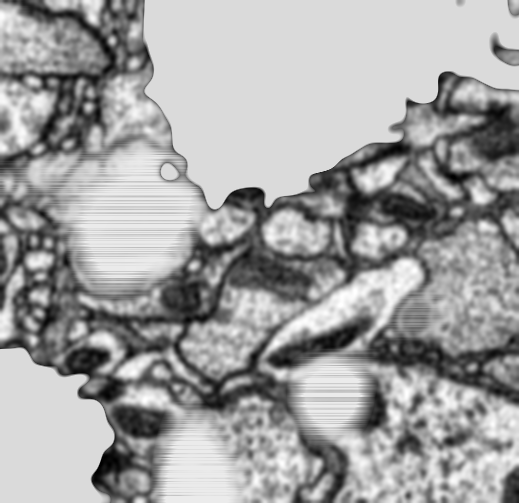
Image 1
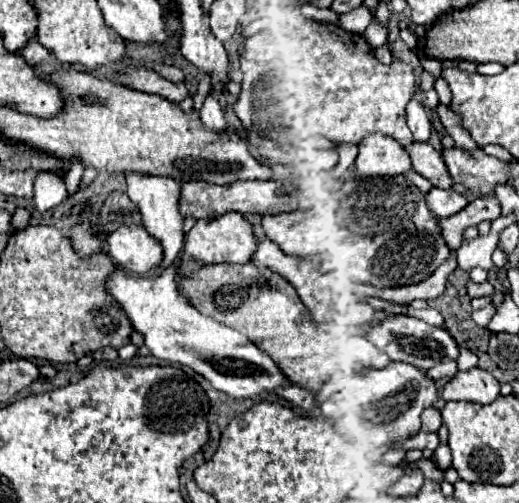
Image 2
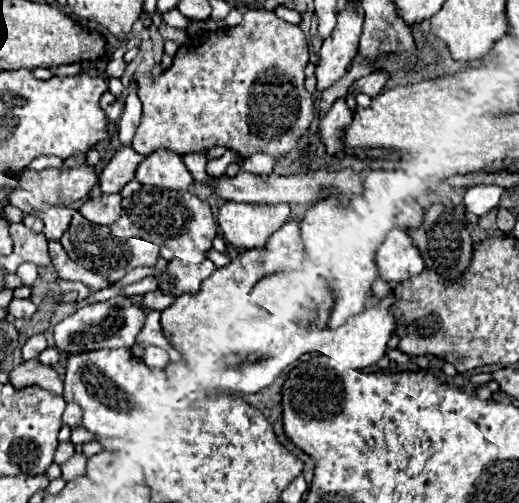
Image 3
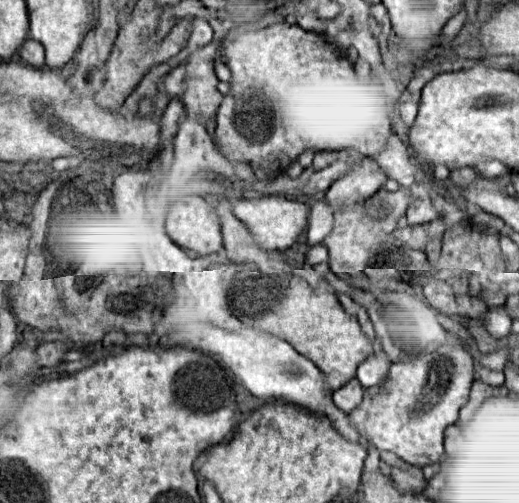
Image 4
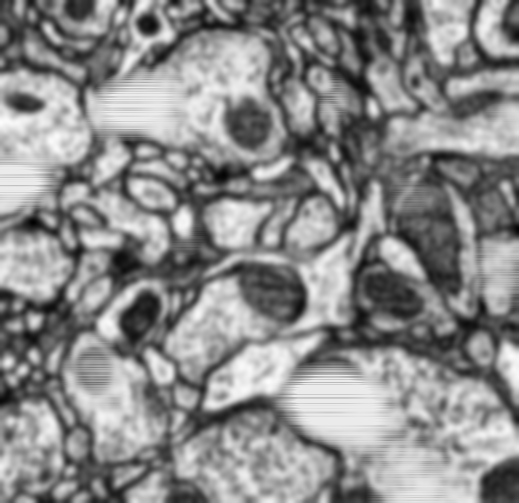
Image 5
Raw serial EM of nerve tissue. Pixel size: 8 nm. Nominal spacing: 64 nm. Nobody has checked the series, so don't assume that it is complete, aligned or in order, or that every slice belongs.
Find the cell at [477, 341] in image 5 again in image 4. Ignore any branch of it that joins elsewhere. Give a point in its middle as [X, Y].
[50, 355]

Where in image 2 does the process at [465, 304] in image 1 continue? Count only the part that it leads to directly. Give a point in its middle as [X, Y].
[51, 305]

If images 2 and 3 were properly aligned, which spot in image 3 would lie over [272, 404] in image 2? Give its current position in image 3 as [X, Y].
[219, 394]

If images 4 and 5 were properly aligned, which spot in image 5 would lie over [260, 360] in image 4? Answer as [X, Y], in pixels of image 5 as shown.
[274, 359]

